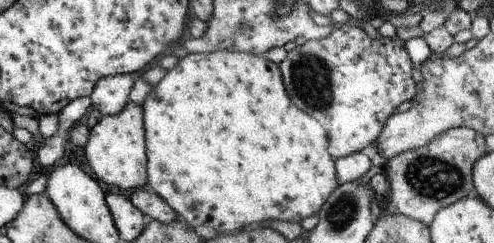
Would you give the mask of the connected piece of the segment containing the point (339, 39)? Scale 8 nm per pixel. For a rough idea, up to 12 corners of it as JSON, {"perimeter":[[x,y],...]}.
{"perimeter":[[359,23],[279,63],[334,160],[368,152],[419,83],[397,35]]}

